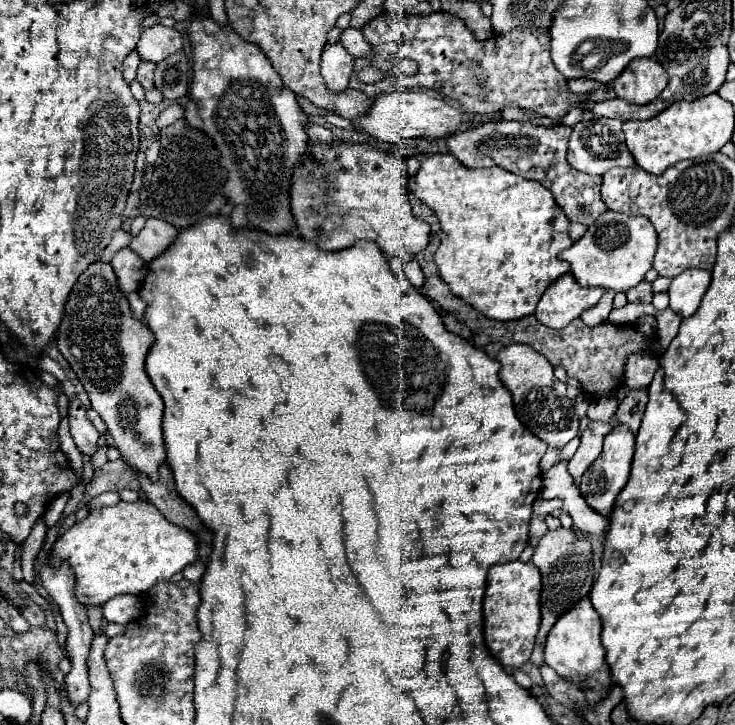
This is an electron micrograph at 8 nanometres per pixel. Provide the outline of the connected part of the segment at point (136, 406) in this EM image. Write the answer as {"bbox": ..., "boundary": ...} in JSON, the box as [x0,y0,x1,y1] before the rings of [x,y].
{"bbox":[57,260,165,480],"boundary":[[[95,260],[93,264],[89,264],[81,272],[73,290],[69,292],[69,298],[65,304],[65,316],[57,330],[57,348],[67,358],[77,378],[81,380],[83,388],[87,390],[93,410],[97,410],[97,414],[107,424],[107,430],[113,436],[115,446],[121,452],[121,458],[133,470],[141,470],[151,480],[157,480],[159,476],[157,466],[165,462],[165,446],[163,446],[163,432],[161,432],[163,400],[145,372],[145,358],[153,342],[155,342],[155,336],[149,330],[149,326],[143,320],[133,318],[129,302],[119,288],[119,282],[111,264],[101,260]]]}

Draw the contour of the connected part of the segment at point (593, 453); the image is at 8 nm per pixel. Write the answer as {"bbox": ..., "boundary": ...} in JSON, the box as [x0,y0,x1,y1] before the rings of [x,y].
{"bbox":[567,422,613,478],"boundary":[[[589,422],[589,426],[581,432],[581,444],[573,458],[567,462],[567,470],[573,478],[581,478],[583,472],[591,466],[591,462],[599,456],[603,438],[613,428],[611,422]]]}

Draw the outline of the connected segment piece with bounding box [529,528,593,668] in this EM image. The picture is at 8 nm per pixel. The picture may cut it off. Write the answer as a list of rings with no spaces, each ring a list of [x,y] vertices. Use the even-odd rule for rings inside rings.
[[[559,528],[559,530],[549,530],[539,540],[531,560],[541,570],[541,576],[543,576],[543,592],[541,592],[543,620],[541,620],[541,628],[539,628],[537,640],[535,640],[535,650],[529,658],[529,662],[535,664],[537,668],[541,668],[543,666],[543,648],[545,648],[547,632],[553,628],[555,620],[563,612],[567,612],[567,608],[571,608],[577,600],[587,596],[591,586],[593,586],[593,548],[591,548],[591,542],[585,536],[577,538],[577,534],[573,530]]]

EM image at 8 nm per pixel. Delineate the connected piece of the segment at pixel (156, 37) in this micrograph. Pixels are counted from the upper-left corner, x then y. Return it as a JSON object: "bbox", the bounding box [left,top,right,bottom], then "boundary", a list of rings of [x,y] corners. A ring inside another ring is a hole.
{"bbox":[135,26,183,64],"boundary":[[[151,26],[141,32],[135,52],[139,54],[141,60],[157,64],[167,56],[179,52],[181,48],[183,48],[183,36],[177,30],[165,26]]]}

